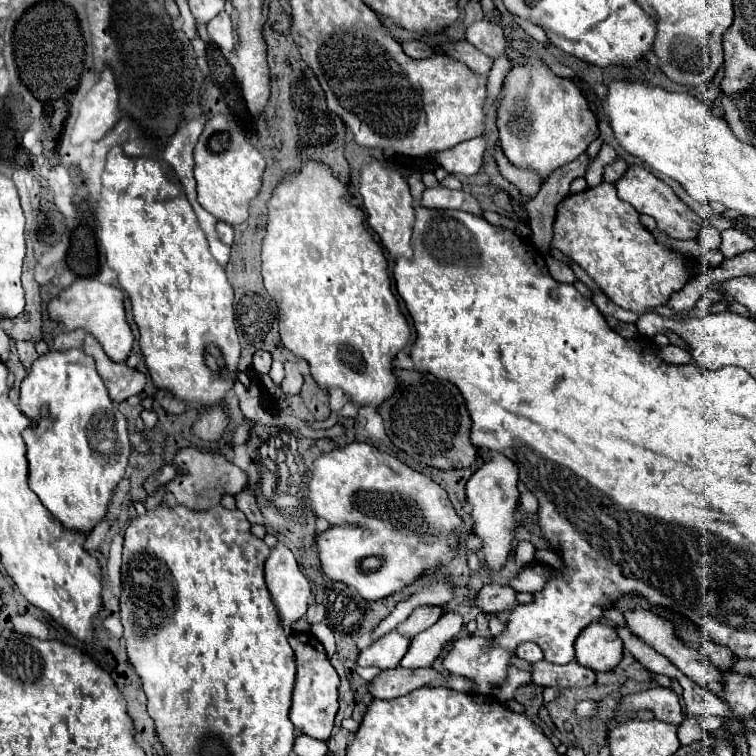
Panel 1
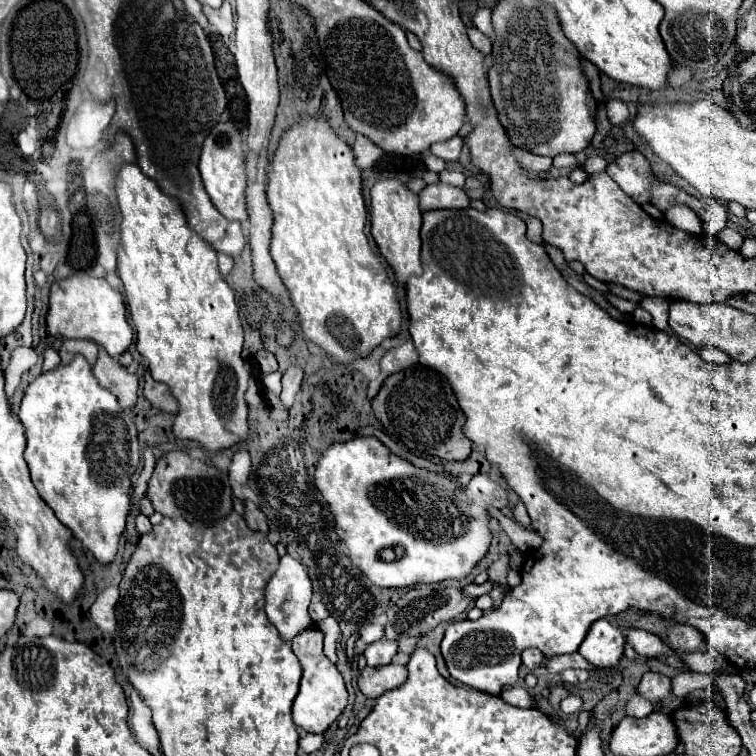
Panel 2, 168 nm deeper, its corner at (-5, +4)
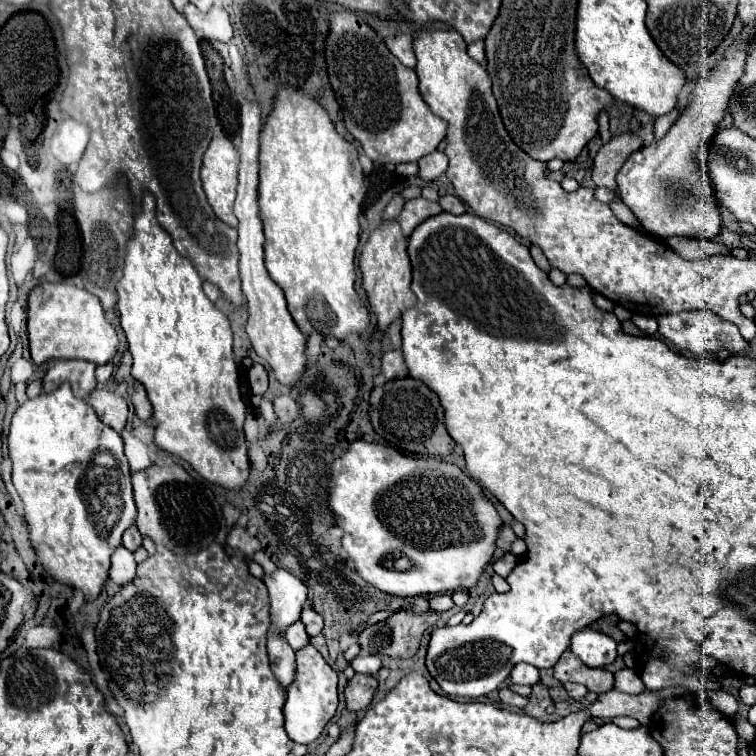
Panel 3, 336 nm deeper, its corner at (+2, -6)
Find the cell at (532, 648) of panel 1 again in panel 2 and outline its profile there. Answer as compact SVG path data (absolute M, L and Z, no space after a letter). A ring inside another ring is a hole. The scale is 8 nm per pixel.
M531 647L531 649L525 649L525 651L523 651L521 659L523 659L523 665L525 665L529 671L533 671L533 669L537 669L537 667L543 663L545 657L543 657L543 653L541 653L539 649Z

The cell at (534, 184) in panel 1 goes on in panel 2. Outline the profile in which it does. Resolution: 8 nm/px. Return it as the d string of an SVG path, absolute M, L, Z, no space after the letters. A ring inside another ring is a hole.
M513 149L515 153L515 159L523 165L523 171L527 173L547 173L551 169L551 159L549 157L539 157L539 155L533 155L529 151L519 151L519 149Z

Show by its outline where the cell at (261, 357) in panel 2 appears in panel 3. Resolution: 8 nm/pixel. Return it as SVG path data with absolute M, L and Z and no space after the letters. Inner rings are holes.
M252 365L248 371L248 383L250 383L250 391L252 395L264 395L268 389L268 373L262 365Z

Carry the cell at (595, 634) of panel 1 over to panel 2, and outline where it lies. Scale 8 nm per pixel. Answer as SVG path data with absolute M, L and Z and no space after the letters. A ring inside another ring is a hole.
M599 619L591 625L579 653L597 669L613 669L623 657L623 649L625 637L621 629L607 619Z

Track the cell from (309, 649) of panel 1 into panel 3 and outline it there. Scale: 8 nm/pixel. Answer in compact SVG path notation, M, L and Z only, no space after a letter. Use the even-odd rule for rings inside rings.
M306 645L304 649L296 651L296 677L292 681L292 685L286 691L286 703L284 703L284 729L288 733L288 737L294 743L302 743L308 745L314 739L320 737L324 725L334 717L336 707L338 707L338 677L336 671L324 661L324 657L312 647Z

